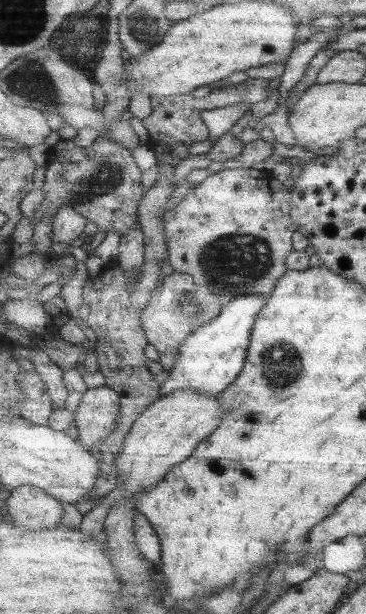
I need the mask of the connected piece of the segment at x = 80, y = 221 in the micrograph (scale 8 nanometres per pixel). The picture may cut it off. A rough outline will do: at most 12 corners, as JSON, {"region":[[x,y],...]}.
{"region":[[69,204],[56,215],[53,242],[77,242],[89,222]]}

